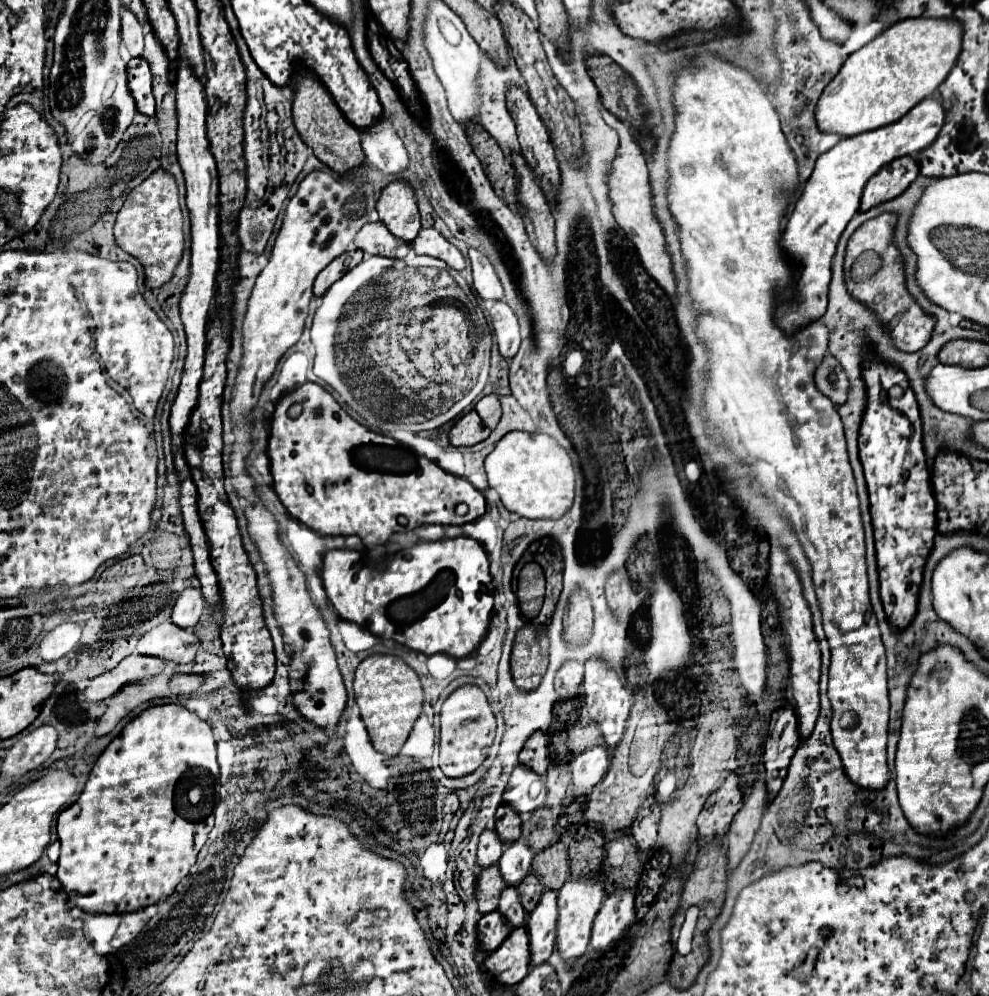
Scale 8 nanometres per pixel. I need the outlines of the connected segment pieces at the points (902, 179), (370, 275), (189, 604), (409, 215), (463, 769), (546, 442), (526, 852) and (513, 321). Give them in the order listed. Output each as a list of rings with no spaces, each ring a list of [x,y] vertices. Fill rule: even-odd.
[[[899,157],[897,161],[891,161],[867,181],[861,199],[861,211],[869,211],[871,207],[899,197],[917,179],[917,175],[919,167],[913,157]]]
[[[365,257],[357,269],[351,269],[341,277],[341,281],[333,283],[331,289],[323,295],[323,303],[315,313],[311,327],[311,341],[315,347],[333,347],[335,351],[335,335],[339,333],[337,323],[343,317],[345,305],[351,297],[365,287],[371,279],[379,277],[385,269],[391,269],[391,259],[385,257]]]
[[[185,589],[175,601],[171,621],[181,629],[195,627],[203,609],[205,609],[205,599],[203,599],[201,591],[199,589]]]
[[[395,181],[387,185],[377,201],[377,213],[379,221],[395,237],[405,243],[413,243],[421,229],[421,221],[415,203],[415,193],[407,183]]]
[[[465,685],[459,687],[449,699],[445,699],[443,709],[441,709],[441,741],[439,741],[439,767],[445,773],[445,777],[465,777],[469,773],[473,773],[475,769],[481,767],[481,763],[487,759],[489,755],[489,747],[493,743],[495,737],[495,715],[487,703],[485,693],[475,687],[475,685]]]
[[[507,433],[485,459],[489,487],[501,497],[507,511],[527,519],[559,519],[575,497],[575,469],[569,453],[545,433]]]
[[[519,839],[507,847],[507,851],[503,853],[503,857],[499,861],[499,871],[501,871],[501,877],[507,887],[519,885],[531,873],[533,855],[535,853],[529,849],[529,845],[523,839]]]
[[[495,301],[491,311],[491,323],[493,323],[493,333],[499,345],[499,353],[505,359],[513,359],[519,351],[521,345],[521,335],[519,335],[519,323],[515,313],[505,301]]]

